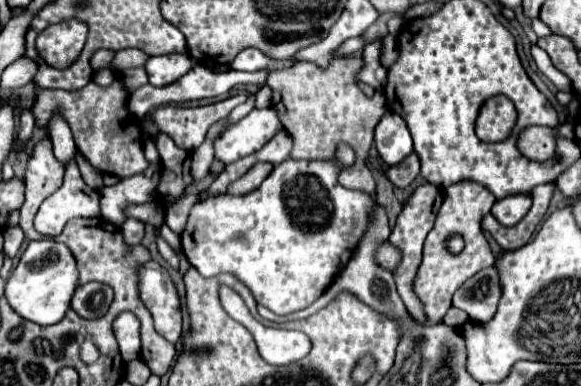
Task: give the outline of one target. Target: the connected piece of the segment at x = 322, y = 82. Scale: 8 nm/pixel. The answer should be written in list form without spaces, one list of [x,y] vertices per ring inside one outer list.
[[[336,58],[328,70],[314,70],[306,78],[274,78],[272,106],[278,110],[280,122],[294,140],[290,158],[294,160],[330,160],[338,144],[348,144],[356,152],[356,164],[344,168],[338,176],[344,188],[374,192],[374,178],[366,166],[366,156],[372,146],[372,132],[378,120],[388,110],[384,98],[366,98],[356,86],[356,72],[362,68],[362,58]]]

